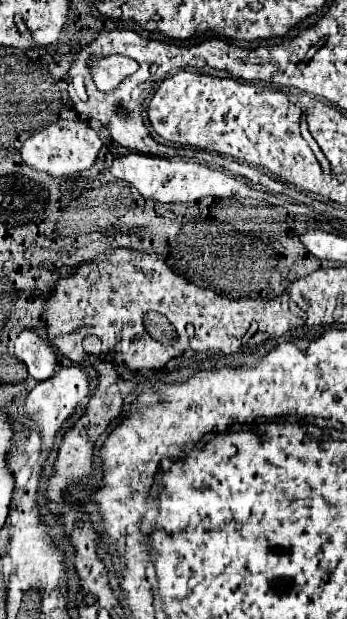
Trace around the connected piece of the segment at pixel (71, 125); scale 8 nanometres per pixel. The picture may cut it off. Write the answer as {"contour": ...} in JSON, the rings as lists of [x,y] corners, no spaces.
{"contour":[[[61,119],[57,123],[51,123],[49,127],[43,127],[33,137],[29,137],[19,149],[19,153],[21,153],[21,159],[35,171],[47,173],[49,177],[69,177],[85,169],[91,169],[101,145],[103,143],[99,135],[87,123]]]}

